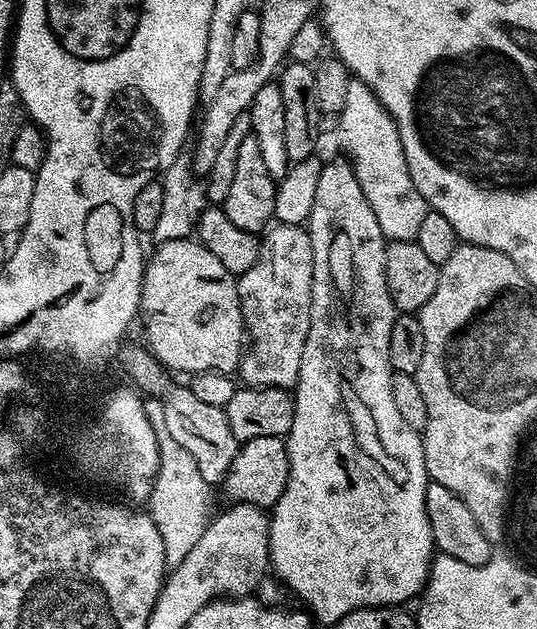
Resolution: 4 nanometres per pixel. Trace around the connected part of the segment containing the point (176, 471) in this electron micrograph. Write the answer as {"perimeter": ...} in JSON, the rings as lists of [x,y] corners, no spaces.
{"perimeter":[[[148,397],[144,399],[143,409],[158,442],[158,470],[147,501],[147,510],[161,533],[167,565],[174,568],[197,546],[198,539],[210,524],[212,489],[201,477],[197,462],[190,457],[189,450],[178,445],[170,437],[169,430],[165,429],[165,412],[161,402],[155,397]]]}

